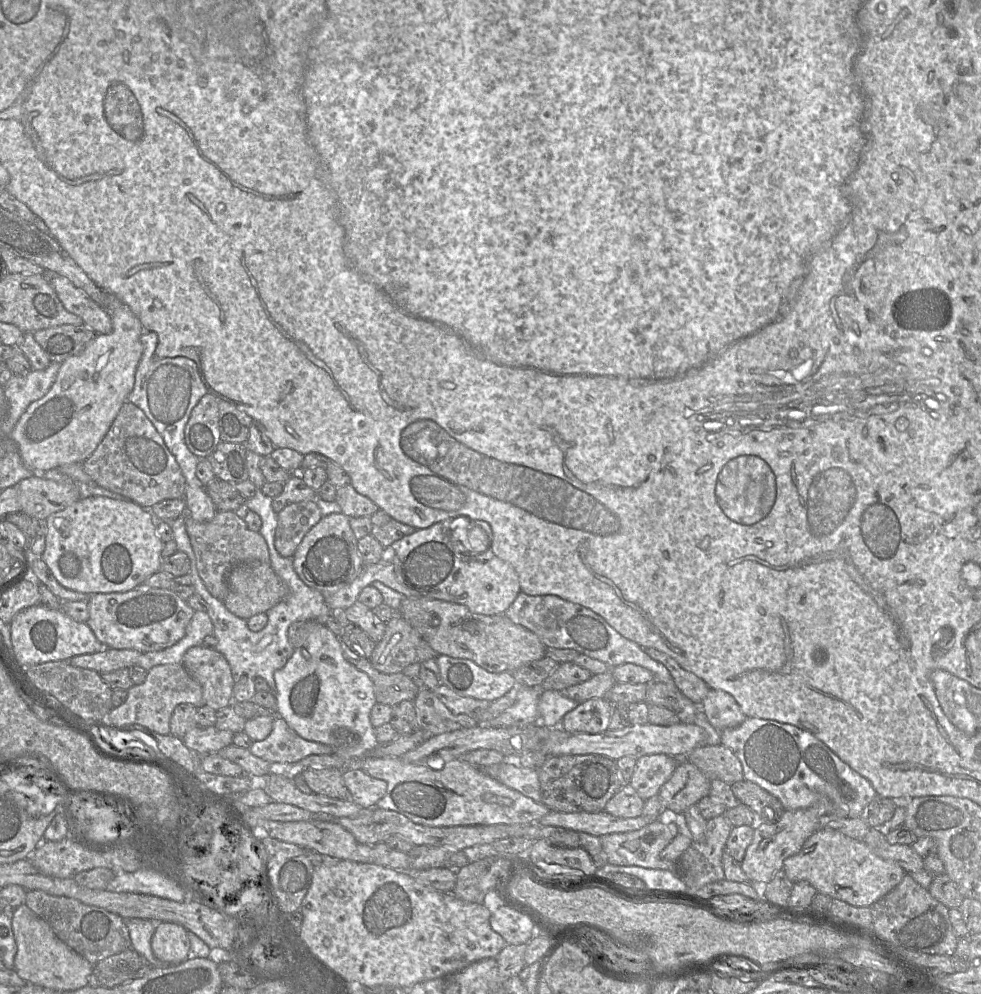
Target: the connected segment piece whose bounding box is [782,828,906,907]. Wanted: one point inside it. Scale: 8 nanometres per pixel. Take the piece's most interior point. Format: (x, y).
(844, 868)

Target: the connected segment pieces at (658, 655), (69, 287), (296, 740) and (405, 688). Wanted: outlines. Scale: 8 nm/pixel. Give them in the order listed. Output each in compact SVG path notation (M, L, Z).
M643 648L643 650L668 669L676 687L684 696L700 706L710 690L710 687L701 678L686 671L672 657L657 649Z
M53 275L49 282L67 311L79 316L83 323L96 334L111 332L112 319L110 314L83 290L77 288L68 278L61 275Z
M278 715L273 718L273 729L268 737L261 741L253 741L249 750L269 763L296 763L310 755L333 753L331 746L299 736Z
M342 643L344 657L356 668L365 672L374 684L376 703L390 705L391 707L404 701L414 702L422 685L402 672L385 674L376 670L370 660L355 654L346 644Z

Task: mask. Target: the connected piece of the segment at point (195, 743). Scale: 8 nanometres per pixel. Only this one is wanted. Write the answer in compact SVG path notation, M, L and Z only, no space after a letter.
M195 726L183 736L183 743L198 755L217 753L222 748L232 744L235 733L230 730L220 730L215 726Z

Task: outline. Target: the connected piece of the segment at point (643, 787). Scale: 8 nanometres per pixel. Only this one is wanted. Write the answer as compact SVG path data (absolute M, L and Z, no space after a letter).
M665 754L645 755L636 759L630 786L646 801L657 795L678 764L677 759Z

